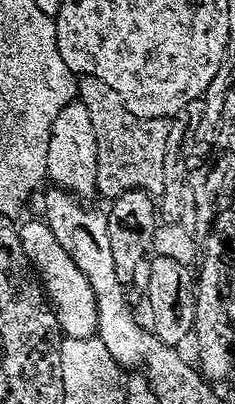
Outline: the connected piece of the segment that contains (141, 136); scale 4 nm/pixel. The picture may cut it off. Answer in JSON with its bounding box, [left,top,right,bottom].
[78,74,169,200]

